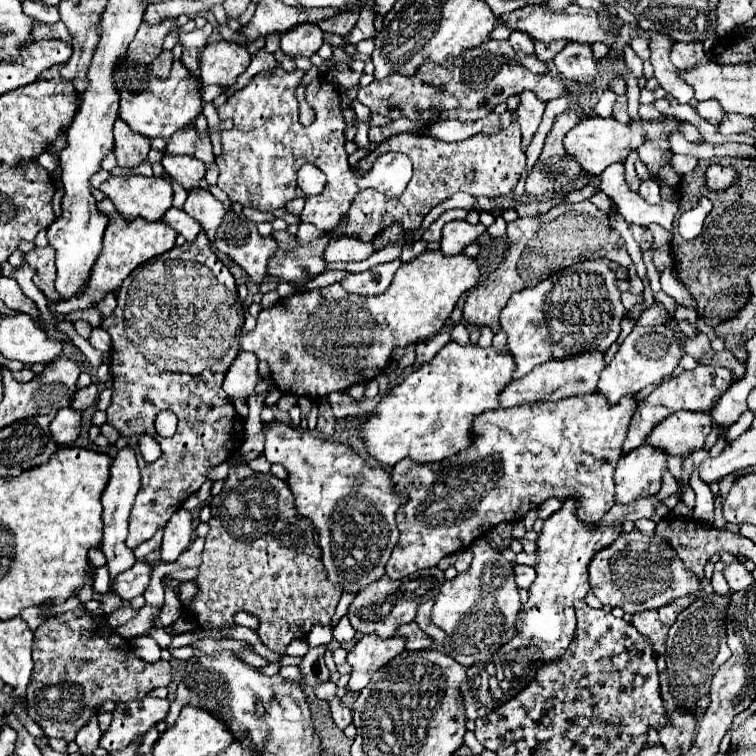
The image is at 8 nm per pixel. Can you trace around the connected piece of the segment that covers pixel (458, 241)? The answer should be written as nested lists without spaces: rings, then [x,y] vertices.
[[[453,220],[443,226],[443,236],[441,236],[441,252],[445,256],[461,254],[469,244],[477,242],[481,234],[485,234],[485,226],[479,224],[469,224],[465,220]]]

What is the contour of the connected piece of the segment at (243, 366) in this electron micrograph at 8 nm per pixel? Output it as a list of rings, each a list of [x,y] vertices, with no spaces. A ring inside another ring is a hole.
[[[241,350],[237,360],[231,364],[231,368],[225,376],[225,382],[223,382],[223,390],[231,398],[235,410],[241,418],[247,418],[247,412],[249,412],[247,398],[255,394],[255,388],[259,382],[257,364],[259,364],[259,360],[251,352]]]

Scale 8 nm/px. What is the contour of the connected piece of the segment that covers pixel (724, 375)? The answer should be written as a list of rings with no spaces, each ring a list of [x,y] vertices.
[[[697,366],[691,372],[681,372],[677,378],[661,382],[645,400],[641,400],[627,432],[627,440],[623,444],[623,452],[627,454],[629,450],[641,446],[645,436],[653,432],[653,428],[665,420],[669,414],[679,412],[679,410],[709,410],[717,398],[727,392],[727,388],[733,384],[733,372],[721,366]]]

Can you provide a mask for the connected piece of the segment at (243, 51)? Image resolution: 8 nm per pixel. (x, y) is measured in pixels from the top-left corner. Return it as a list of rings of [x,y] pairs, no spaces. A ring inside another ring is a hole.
[[[213,42],[207,44],[201,52],[201,72],[199,78],[203,84],[221,84],[233,86],[237,78],[247,70],[251,54],[245,46],[235,42]]]

